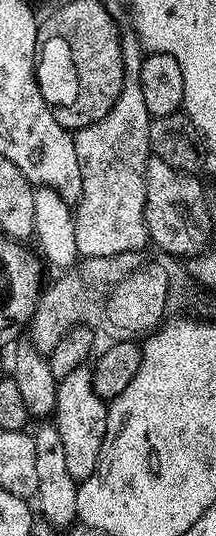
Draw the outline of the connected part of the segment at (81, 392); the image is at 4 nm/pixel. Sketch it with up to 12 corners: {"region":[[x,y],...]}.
{"region":[[91,366],[56,385],[54,426],[70,477],[94,473],[108,403]]}

